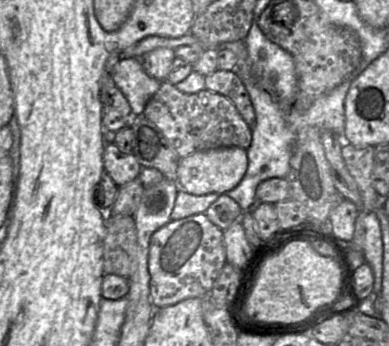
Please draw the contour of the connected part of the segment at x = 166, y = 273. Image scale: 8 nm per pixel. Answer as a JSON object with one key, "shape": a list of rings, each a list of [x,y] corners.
{"shape":[[[204,213],[179,220],[170,220],[155,231],[150,239],[148,271],[150,274],[150,300],[155,309],[174,305],[188,298],[207,298],[226,261],[224,230],[213,224]]]}

